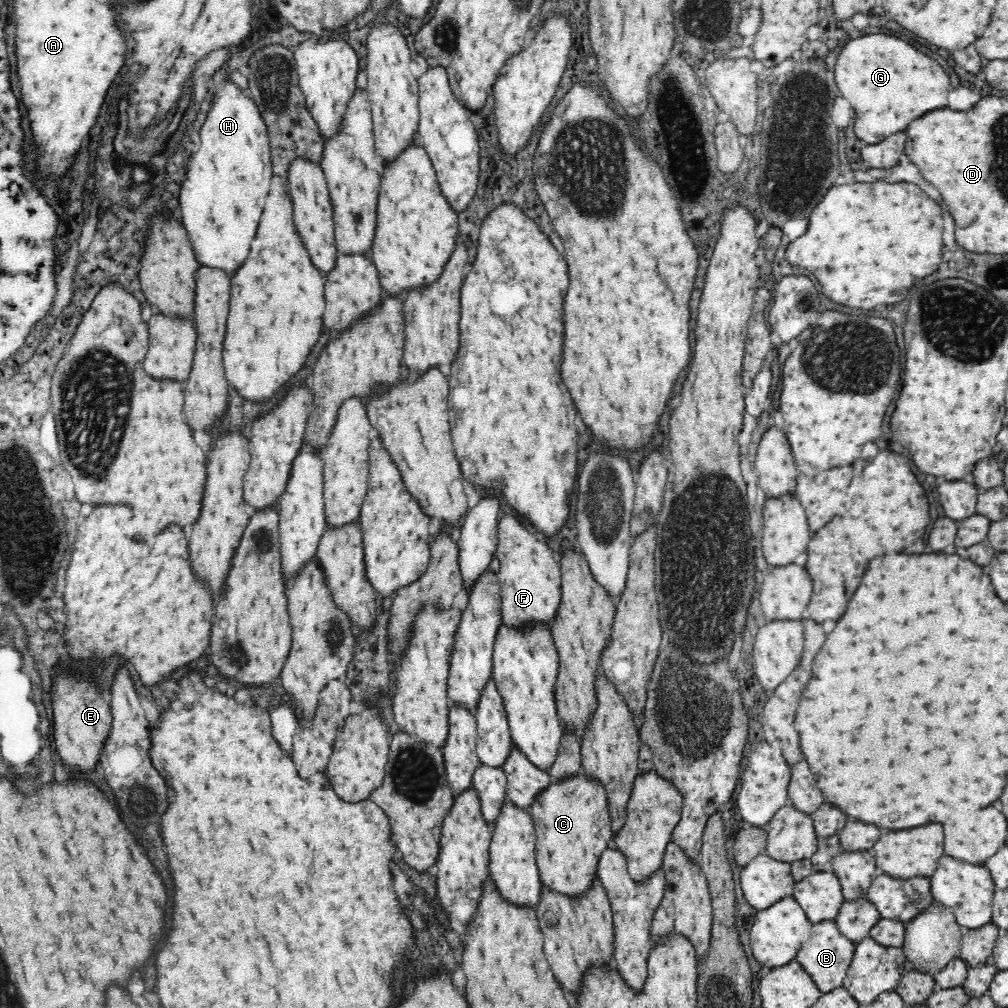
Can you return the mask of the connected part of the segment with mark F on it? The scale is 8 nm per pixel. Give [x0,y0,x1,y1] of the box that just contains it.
[495,514,561,625]

